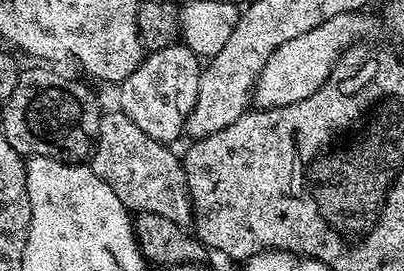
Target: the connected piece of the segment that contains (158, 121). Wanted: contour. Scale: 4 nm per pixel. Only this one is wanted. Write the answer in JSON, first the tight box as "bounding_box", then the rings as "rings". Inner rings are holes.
{"bounding_box":[117,43,202,143],"rings":[[[184,43],[152,50],[145,60],[139,63],[139,67],[135,67],[131,75],[127,75],[127,79],[119,82],[118,89],[121,90],[117,93],[117,101],[121,104],[118,105],[120,112],[125,113],[127,119],[131,119],[135,127],[139,127],[139,131],[151,135],[151,139],[162,143],[173,143],[177,136],[185,133],[185,124],[195,107],[195,99],[199,99],[199,79],[202,68],[202,58],[194,54]]]}

